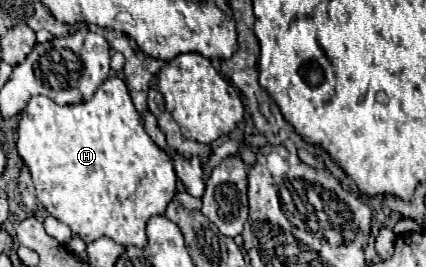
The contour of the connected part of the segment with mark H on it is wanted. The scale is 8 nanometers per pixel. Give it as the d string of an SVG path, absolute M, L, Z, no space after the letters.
M118 77L106 79L90 101L78 105L58 105L46 95L32 97L20 113L16 147L32 173L38 201L52 217L66 223L72 233L86 243L106 235L124 247L134 245L142 249L148 241L148 219L164 215L168 201L176 195L174 163L144 131L142 115L134 109L126 83Z

